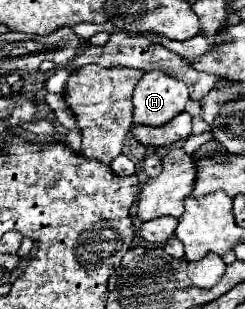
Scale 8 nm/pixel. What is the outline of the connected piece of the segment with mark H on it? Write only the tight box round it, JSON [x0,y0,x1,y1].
[134,70,188,126]

